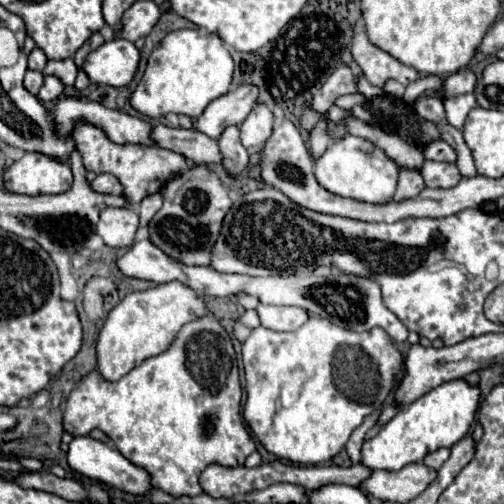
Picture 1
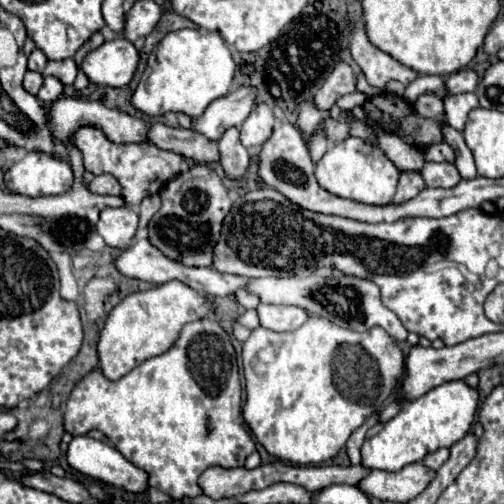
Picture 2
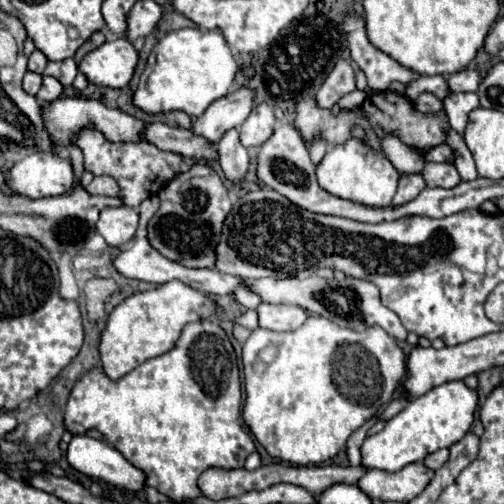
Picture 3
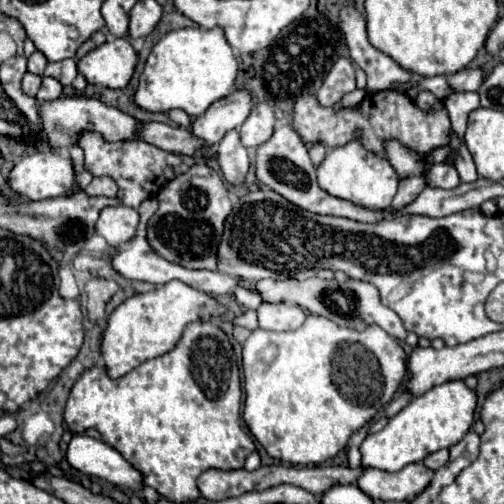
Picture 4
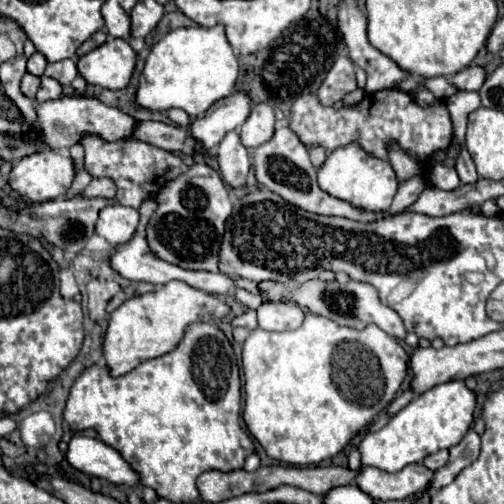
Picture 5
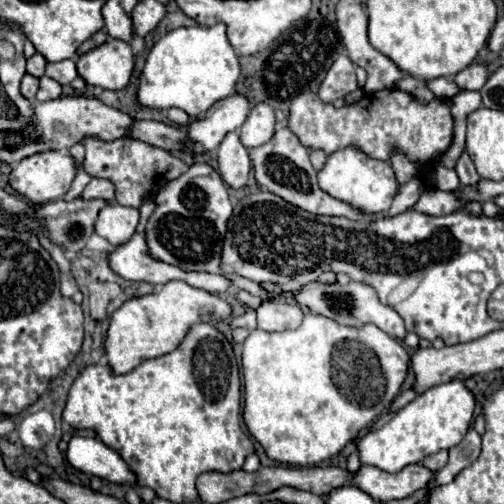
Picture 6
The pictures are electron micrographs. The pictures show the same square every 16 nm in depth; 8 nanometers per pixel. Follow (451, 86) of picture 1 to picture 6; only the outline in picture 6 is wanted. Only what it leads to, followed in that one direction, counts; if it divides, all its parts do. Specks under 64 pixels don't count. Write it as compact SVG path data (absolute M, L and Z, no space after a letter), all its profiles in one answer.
M472 64L452 78L460 90L480 90L484 80L488 80L488 70L482 64Z

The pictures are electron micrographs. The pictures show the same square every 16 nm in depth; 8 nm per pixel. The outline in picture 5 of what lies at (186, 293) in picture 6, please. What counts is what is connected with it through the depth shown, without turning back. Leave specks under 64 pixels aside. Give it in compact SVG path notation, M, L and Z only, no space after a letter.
M172 280L164 284L160 290L128 298L110 314L108 328L102 342L102 352L110 376L114 378L124 376L144 360L158 358L174 350L176 344L182 340L188 324L218 320L224 318L226 314L228 314L228 306L220 302L216 296L196 290L180 280Z

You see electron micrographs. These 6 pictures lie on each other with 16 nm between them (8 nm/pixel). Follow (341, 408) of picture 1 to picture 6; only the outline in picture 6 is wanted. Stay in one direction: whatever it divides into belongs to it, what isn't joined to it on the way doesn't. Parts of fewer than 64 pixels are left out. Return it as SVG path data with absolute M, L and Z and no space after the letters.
M308 312L296 330L266 332L256 328L246 338L242 350L246 392L244 422L268 458L290 466L320 464L336 456L360 430L368 428L382 410L388 410L408 374L408 362L410 356L402 344L374 324L366 324L358 330Z

